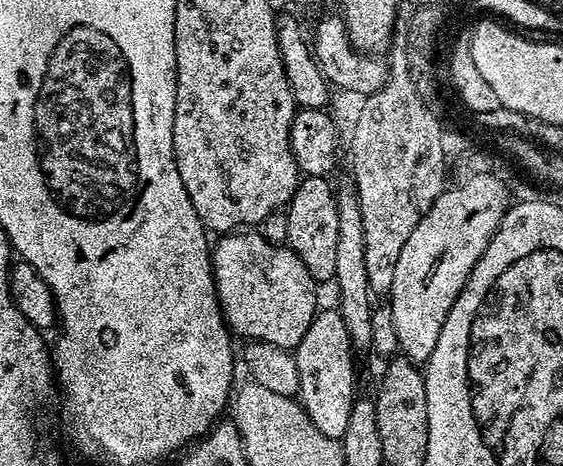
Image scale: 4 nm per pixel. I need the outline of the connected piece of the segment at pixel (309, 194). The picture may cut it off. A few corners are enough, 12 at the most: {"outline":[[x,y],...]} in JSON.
{"outline":[[302,175],[284,239],[314,282],[337,275],[334,185]]}

